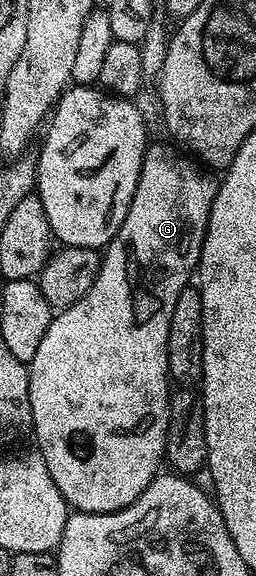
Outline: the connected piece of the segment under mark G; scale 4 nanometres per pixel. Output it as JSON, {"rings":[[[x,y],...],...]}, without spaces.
{"rings":[[[148,143],[147,153],[143,155],[137,190],[133,194],[133,202],[125,214],[125,222],[121,222],[117,234],[107,243],[102,253],[99,273],[93,286],[85,296],[73,302],[73,306],[62,309],[52,319],[49,330],[45,330],[45,338],[41,338],[41,346],[37,346],[37,354],[33,354],[29,365],[29,402],[33,410],[31,423],[33,440],[39,443],[36,444],[37,451],[45,458],[45,466],[49,466],[49,474],[53,474],[53,482],[57,482],[57,490],[61,490],[68,505],[76,512],[116,512],[129,506],[155,481],[155,477],[160,475],[159,463],[162,465],[165,460],[169,401],[169,389],[167,390],[167,384],[169,385],[167,371],[169,322],[173,318],[173,306],[177,306],[177,298],[181,290],[188,287],[190,280],[187,279],[190,276],[192,279],[193,273],[198,269],[199,255],[207,233],[207,219],[211,213],[217,187],[216,181],[214,179],[211,181],[202,172],[204,169],[190,155],[184,154],[178,147],[175,148],[170,148],[167,144]]]}

